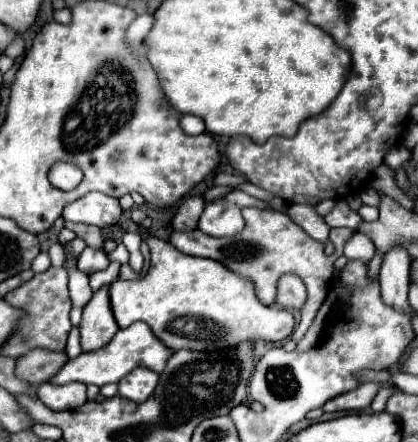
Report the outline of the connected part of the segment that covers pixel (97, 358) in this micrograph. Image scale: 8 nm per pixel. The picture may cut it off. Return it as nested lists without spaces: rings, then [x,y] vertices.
[[[133,323],[127,329],[119,329],[113,339],[103,345],[97,351],[87,351],[81,353],[79,357],[67,361],[51,379],[49,383],[53,385],[65,385],[71,381],[79,381],[85,385],[107,385],[107,383],[119,383],[129,371],[133,371],[135,367],[147,367],[151,371],[161,373],[167,359],[171,357],[171,351],[167,351],[167,347],[163,347],[163,343],[159,343],[159,339],[155,339],[155,335],[151,333],[151,329],[145,323]]]

